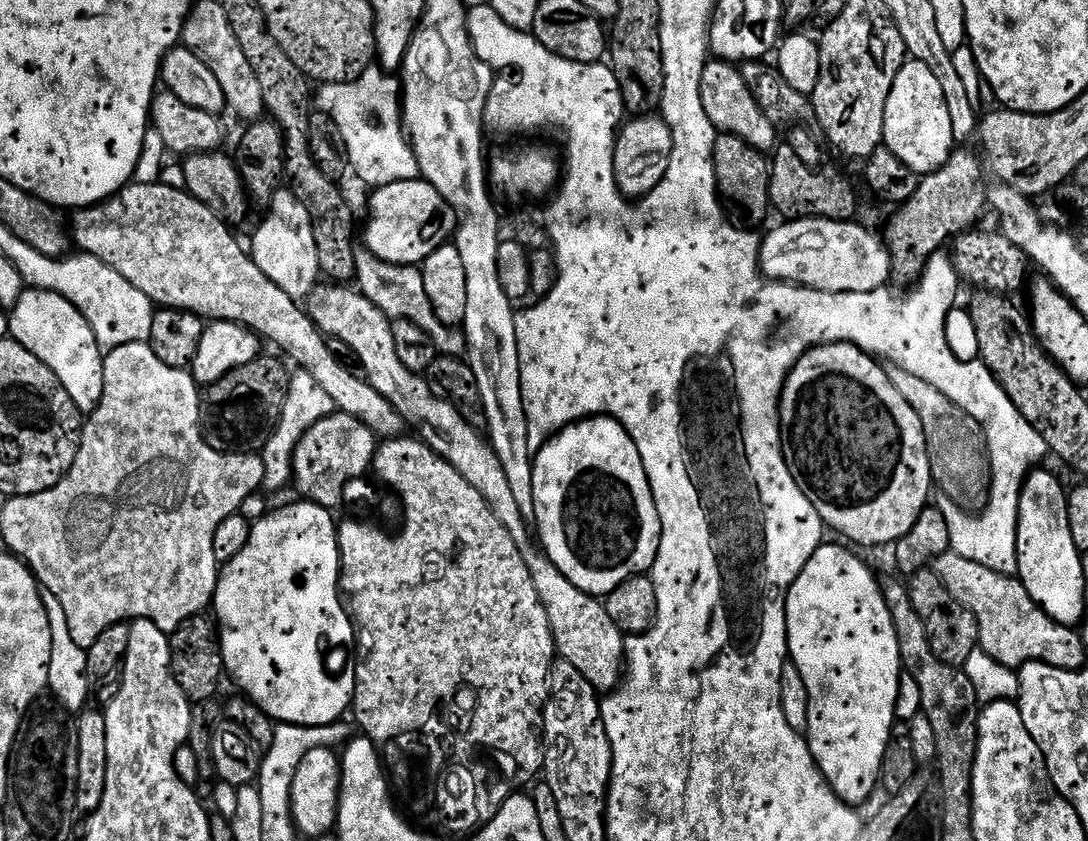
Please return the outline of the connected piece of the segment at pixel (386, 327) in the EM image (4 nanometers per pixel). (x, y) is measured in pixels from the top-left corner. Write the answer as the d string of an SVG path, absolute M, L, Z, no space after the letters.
M340 282L321 283L309 294L306 311L325 337L346 342L346 346L350 346L350 350L362 358L368 384L374 386L374 390L378 390L378 394L382 394L382 398L386 398L386 402L390 402L398 414L402 414L405 425L412 427L413 424L421 432L417 433L424 443L446 462L450 462L454 470L458 470L458 474L462 474L462 478L466 478L466 482L470 482L470 486L474 486L474 490L486 498L494 518L498 518L498 522L506 526L510 538L514 538L530 570L530 578L534 578L534 590L538 590L538 598L546 610L559 659L575 666L582 678L596 687L597 693L613 691L619 685L626 668L625 633L621 632L614 618L610 618L597 597L578 590L578 586L574 586L574 582L570 582L566 574L562 574L562 570L558 570L552 559L544 555L534 543L529 521L525 520L522 510L518 510L518 501L510 490L506 470L502 470L502 462L498 460L498 454L486 439L485 433L470 426L470 422L458 414L453 404L434 391L433 385L423 375L402 366L398 350L394 347L392 321L355 287Z

